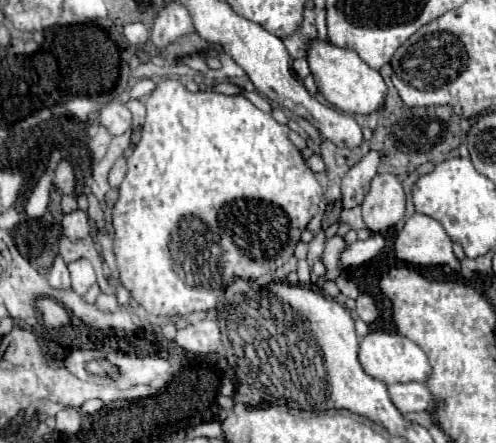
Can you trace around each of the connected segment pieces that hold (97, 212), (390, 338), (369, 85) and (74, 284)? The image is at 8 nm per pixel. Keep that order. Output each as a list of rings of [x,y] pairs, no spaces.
[[[87,194],[87,202],[89,202],[89,216],[97,222],[97,230],[103,230],[103,210],[101,210],[101,202],[93,196],[93,194]]]
[[[369,332],[361,340],[359,348],[359,360],[363,370],[385,382],[385,384],[407,384],[407,382],[425,382],[431,376],[431,364],[427,354],[409,338],[399,336],[399,334],[389,334],[389,332]]]
[[[313,40],[307,50],[307,60],[311,64],[311,74],[317,80],[319,92],[335,108],[347,114],[371,114],[385,106],[387,92],[389,92],[385,80],[377,70],[369,68],[353,50],[337,48],[331,42]]]
[[[77,260],[67,264],[69,274],[71,274],[71,290],[83,296],[93,284],[95,284],[95,272],[89,260]]]

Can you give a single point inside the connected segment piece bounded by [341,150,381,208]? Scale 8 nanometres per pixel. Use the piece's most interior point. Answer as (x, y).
(356, 183)

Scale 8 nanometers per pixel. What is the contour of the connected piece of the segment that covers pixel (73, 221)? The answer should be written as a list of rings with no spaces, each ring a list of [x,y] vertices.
[[[83,210],[65,214],[61,220],[61,226],[63,226],[63,236],[67,236],[69,240],[81,240],[81,238],[89,236],[87,212],[83,212]]]

